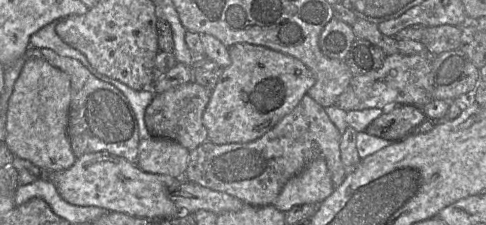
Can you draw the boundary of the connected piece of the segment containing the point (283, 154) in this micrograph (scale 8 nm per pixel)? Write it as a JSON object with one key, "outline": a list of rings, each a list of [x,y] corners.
{"outline":[[[307,93],[298,105],[260,138],[247,143],[214,144],[205,141],[190,151],[184,174],[187,181],[225,192],[252,206],[271,205],[284,184],[311,161],[323,158],[331,174],[334,190],[347,176],[341,160],[342,134],[330,120],[325,108]]]}

